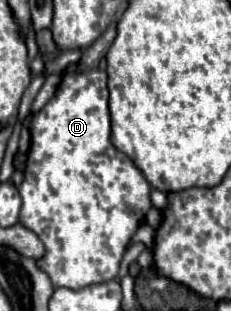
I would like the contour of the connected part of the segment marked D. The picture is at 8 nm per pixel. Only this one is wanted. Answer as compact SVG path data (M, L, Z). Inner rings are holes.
M70 63L62 73L62 81L54 97L32 119L32 143L26 157L24 181L18 189L22 197L20 225L34 231L44 243L46 253L36 261L36 265L50 277L54 287L68 287L78 291L88 285L116 279L126 247L140 227L140 221L144 221L148 209L152 207L152 187L140 169L110 141L106 83L106 71L80 71L78 63Z

